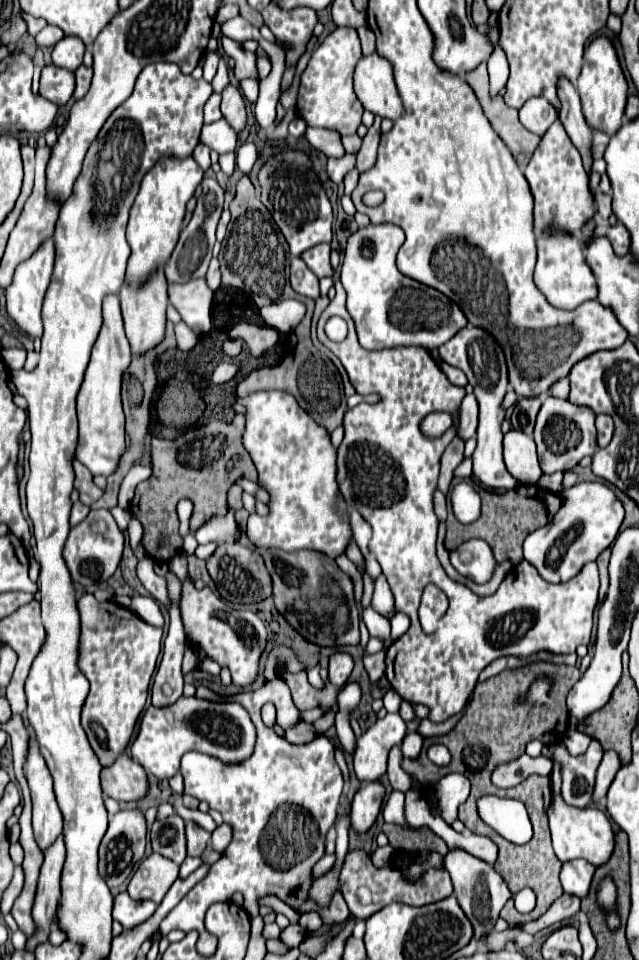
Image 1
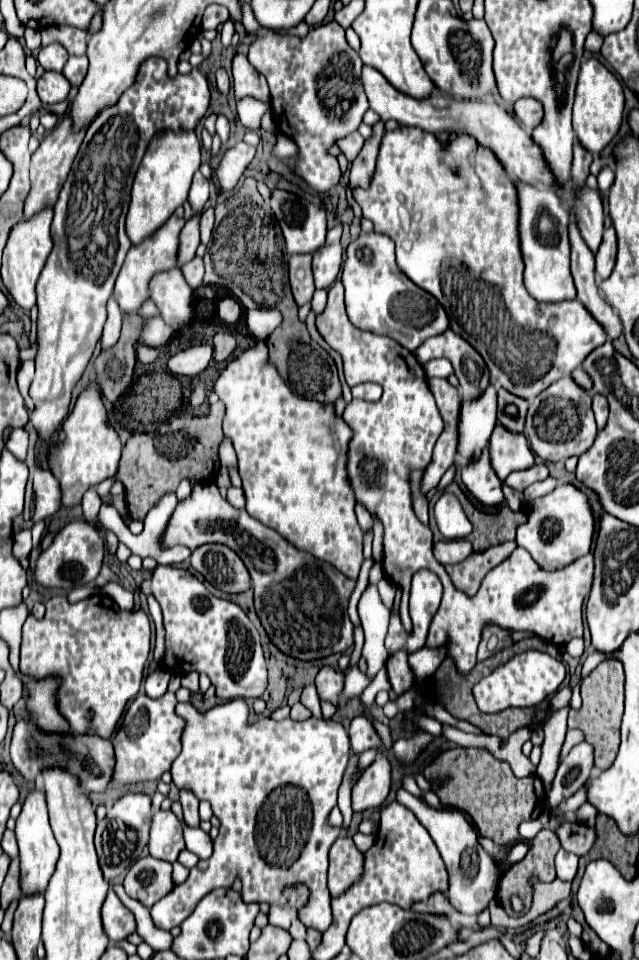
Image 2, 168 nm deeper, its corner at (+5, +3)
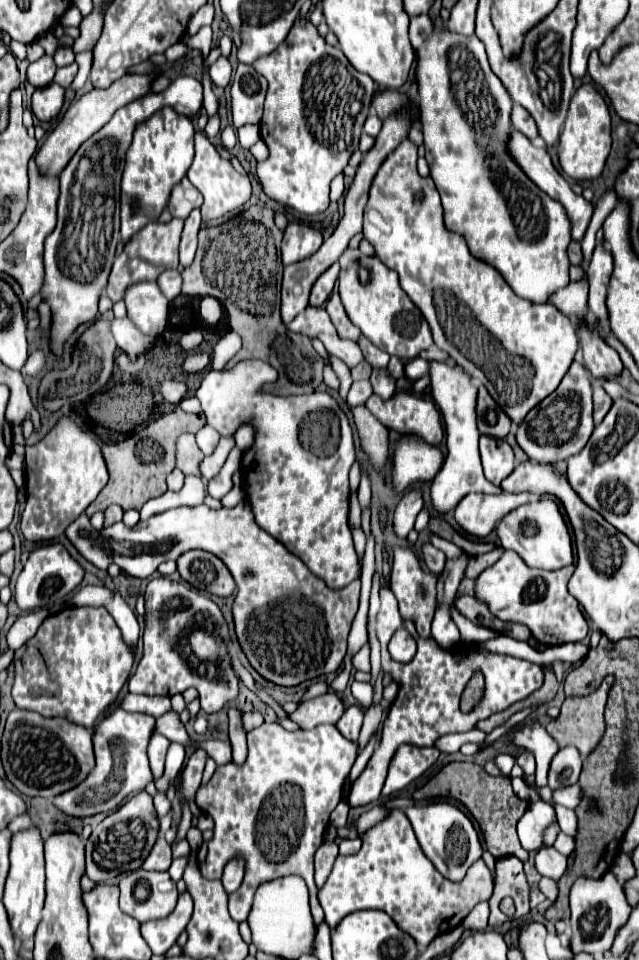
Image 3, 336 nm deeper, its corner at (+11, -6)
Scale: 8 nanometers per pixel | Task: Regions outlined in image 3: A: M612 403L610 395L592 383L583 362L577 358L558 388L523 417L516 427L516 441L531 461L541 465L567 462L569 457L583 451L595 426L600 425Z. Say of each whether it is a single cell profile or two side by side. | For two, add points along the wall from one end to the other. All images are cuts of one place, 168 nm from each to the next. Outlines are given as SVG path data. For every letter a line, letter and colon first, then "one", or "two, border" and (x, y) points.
A: two, border (594, 385), (592, 390), (592, 422), (595, 425)

